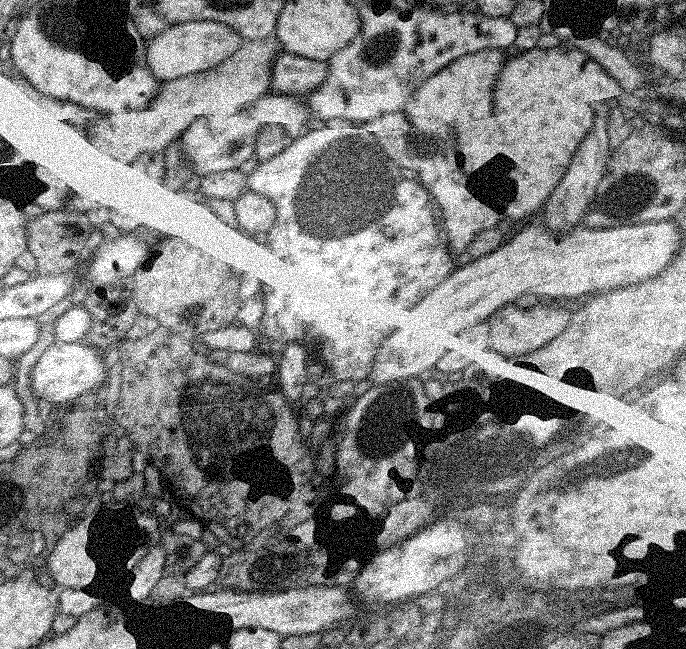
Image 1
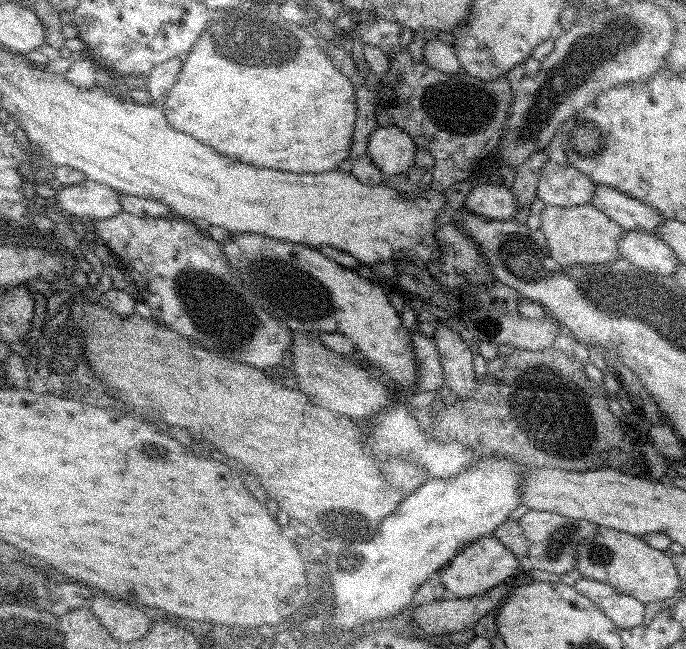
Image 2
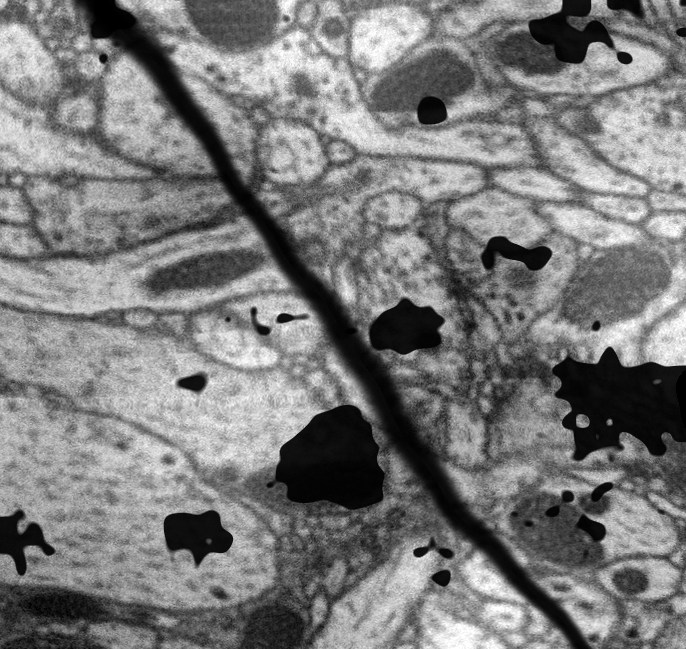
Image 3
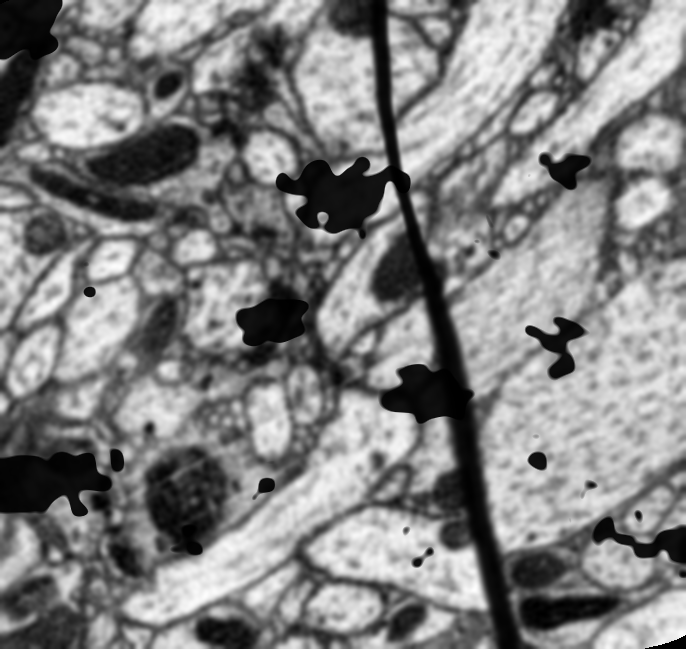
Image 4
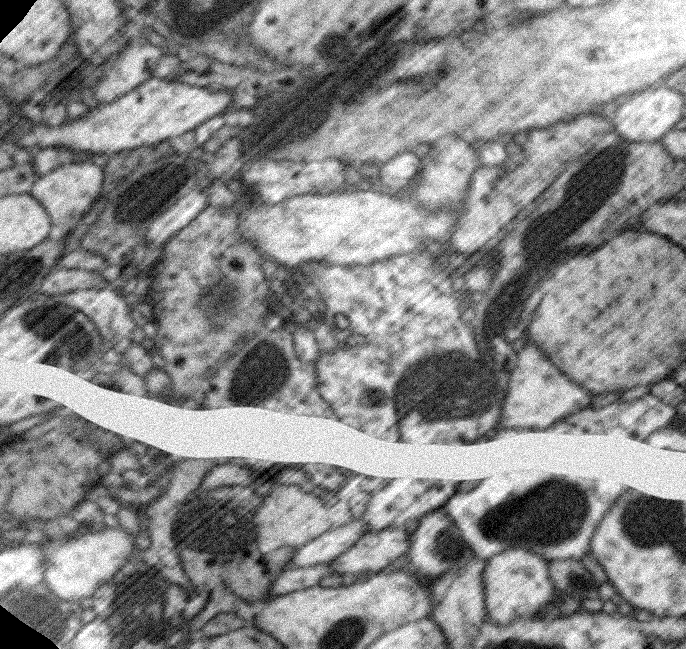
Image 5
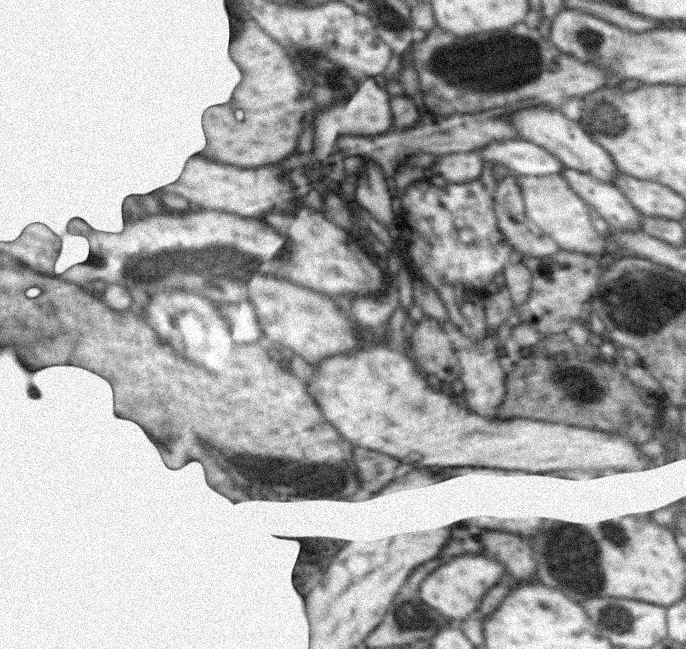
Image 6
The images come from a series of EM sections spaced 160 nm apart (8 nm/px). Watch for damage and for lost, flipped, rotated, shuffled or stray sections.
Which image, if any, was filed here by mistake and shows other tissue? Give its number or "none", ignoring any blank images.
none

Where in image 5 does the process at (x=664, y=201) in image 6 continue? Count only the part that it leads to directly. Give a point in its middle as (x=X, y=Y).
(x=324, y=631)

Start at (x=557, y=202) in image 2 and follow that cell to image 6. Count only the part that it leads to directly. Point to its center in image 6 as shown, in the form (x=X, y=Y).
(x=522, y=157)

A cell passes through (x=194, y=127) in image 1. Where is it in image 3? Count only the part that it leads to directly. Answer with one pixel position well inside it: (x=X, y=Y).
(x=548, y=186)

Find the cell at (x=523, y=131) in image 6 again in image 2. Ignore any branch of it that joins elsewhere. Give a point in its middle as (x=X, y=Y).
(x=635, y=215)

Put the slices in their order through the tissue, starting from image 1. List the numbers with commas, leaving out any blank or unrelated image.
1, 5, 3, 6, 4, 2

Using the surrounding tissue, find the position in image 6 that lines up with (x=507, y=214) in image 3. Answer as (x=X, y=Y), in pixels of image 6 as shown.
(x=547, y=201)

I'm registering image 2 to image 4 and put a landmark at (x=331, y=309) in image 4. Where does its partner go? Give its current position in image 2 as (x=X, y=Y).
(x=366, y=302)

